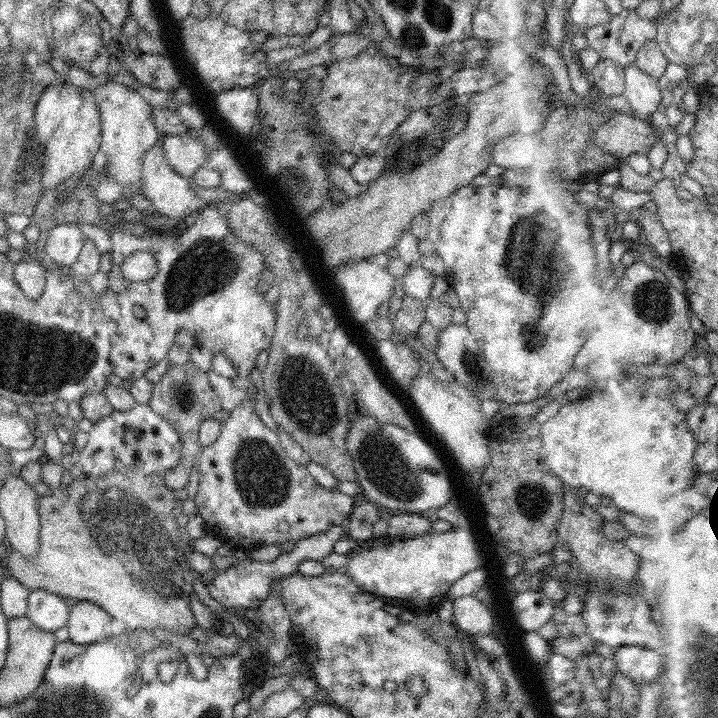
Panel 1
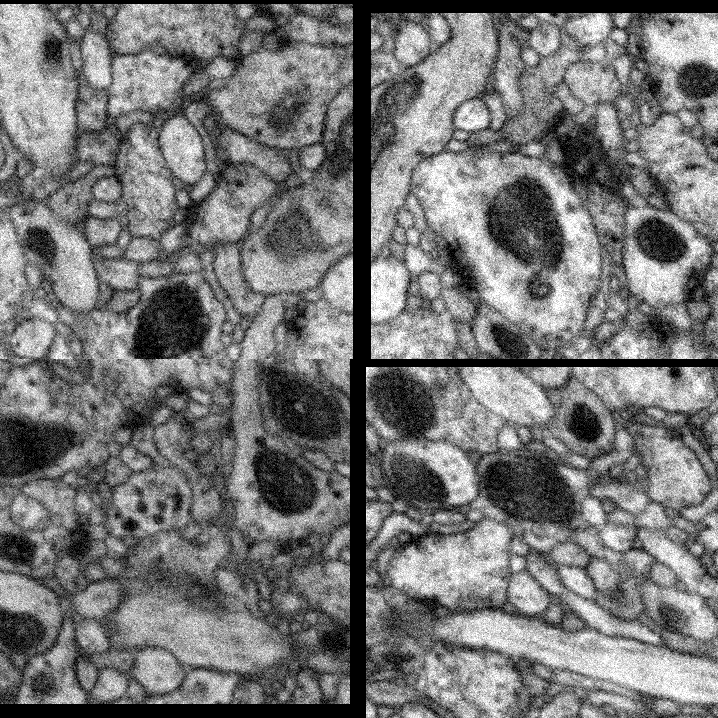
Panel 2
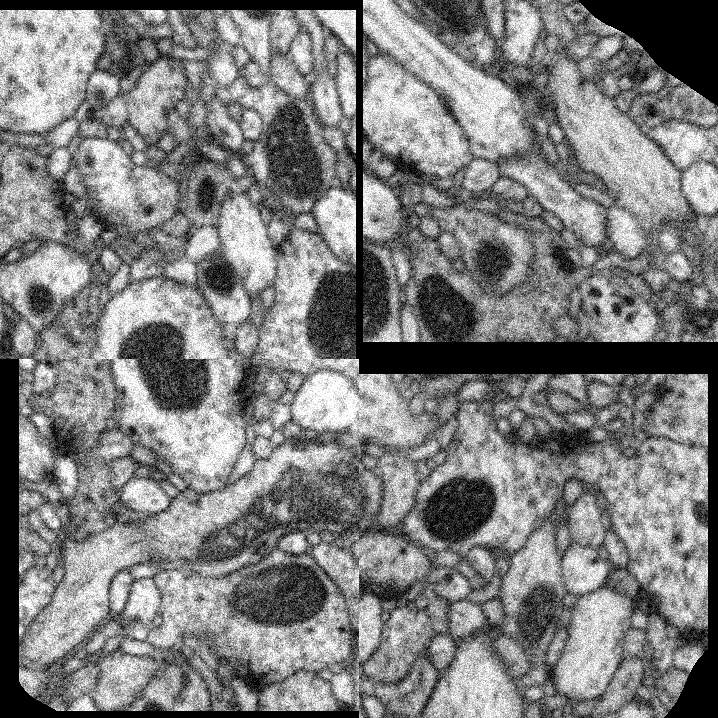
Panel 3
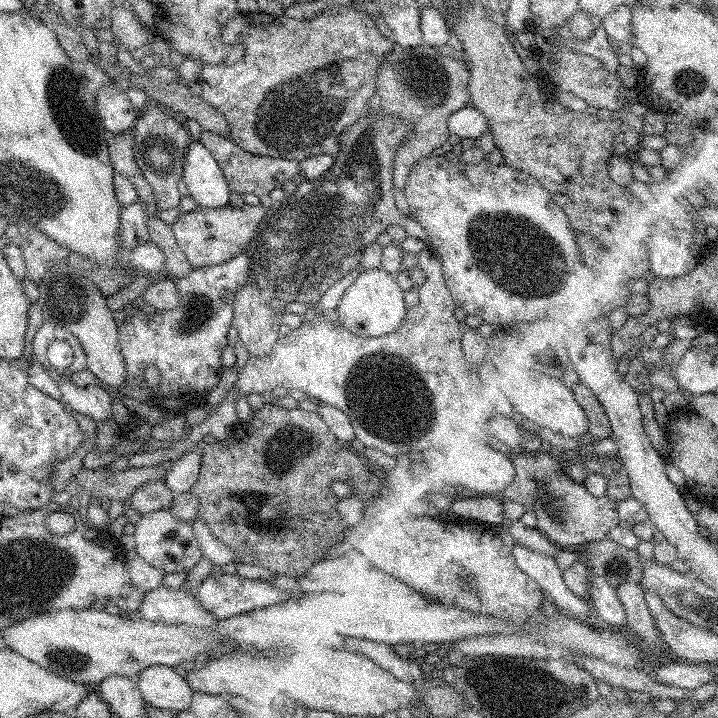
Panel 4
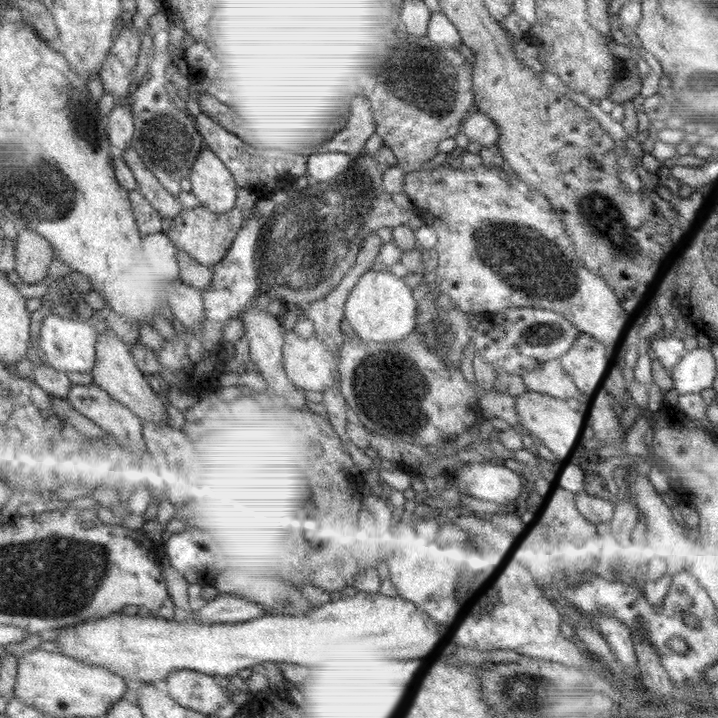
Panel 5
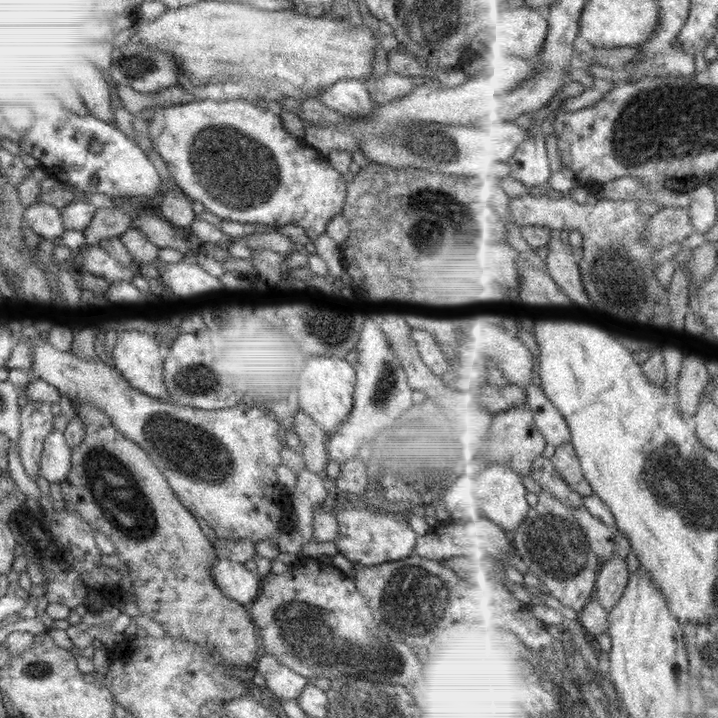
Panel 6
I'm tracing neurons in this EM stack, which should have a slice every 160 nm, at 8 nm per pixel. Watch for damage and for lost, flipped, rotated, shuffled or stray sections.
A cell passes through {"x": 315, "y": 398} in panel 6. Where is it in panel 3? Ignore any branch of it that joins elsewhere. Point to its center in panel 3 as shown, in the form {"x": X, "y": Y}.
{"x": 329, "y": 400}

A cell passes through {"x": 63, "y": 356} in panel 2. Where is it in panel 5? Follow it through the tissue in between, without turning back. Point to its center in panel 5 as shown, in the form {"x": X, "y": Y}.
{"x": 90, "y": 401}

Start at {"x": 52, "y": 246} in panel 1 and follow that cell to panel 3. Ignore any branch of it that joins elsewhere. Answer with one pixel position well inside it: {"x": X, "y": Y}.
{"x": 585, "y": 570}

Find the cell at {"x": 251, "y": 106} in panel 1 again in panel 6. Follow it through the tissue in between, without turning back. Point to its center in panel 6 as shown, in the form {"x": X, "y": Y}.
{"x": 504, "y": 499}

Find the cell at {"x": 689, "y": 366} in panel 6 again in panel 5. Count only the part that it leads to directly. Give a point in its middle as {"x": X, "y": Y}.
{"x": 34, "y": 255}

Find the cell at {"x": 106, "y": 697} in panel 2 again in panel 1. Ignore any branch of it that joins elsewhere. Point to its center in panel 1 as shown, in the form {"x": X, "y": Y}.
{"x": 48, "y": 613}

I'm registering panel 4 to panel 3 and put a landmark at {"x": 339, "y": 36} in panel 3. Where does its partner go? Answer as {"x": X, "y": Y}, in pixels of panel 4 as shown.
{"x": 571, "y": 612}

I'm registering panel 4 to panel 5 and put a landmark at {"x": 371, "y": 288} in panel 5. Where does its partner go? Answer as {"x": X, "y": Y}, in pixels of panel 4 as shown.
{"x": 370, "y": 294}

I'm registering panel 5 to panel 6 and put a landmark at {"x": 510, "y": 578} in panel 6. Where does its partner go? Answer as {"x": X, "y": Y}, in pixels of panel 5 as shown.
{"x": 218, "y": 113}

